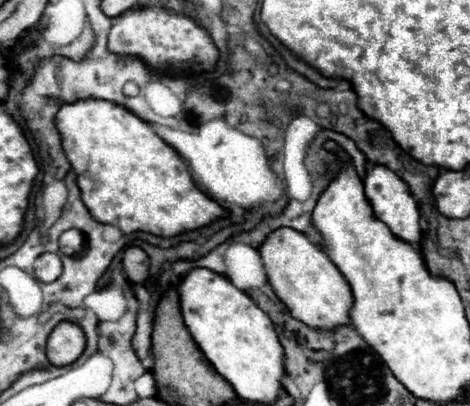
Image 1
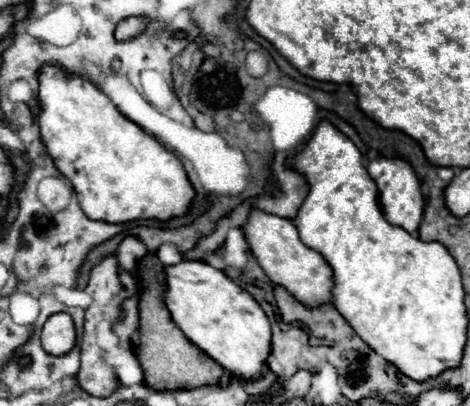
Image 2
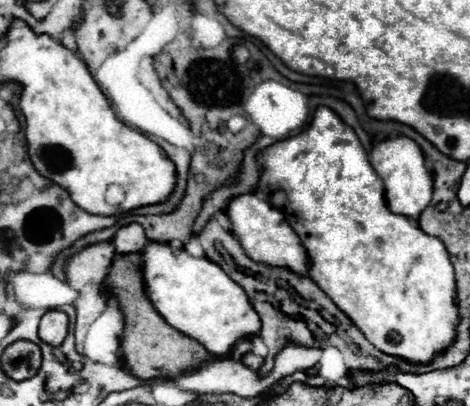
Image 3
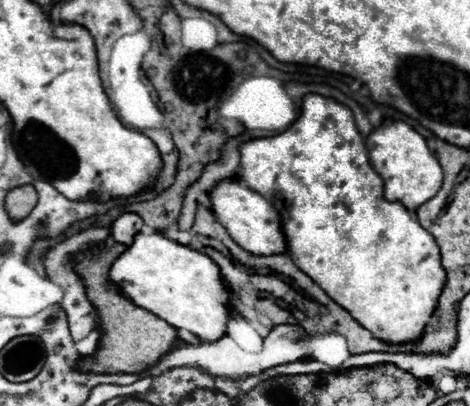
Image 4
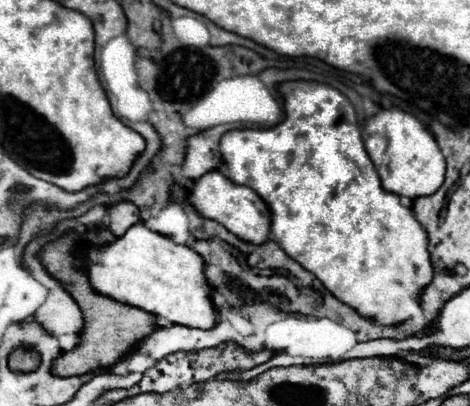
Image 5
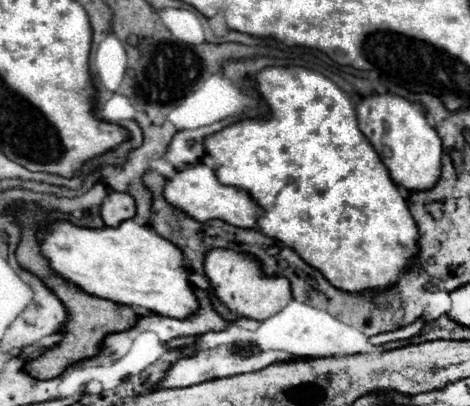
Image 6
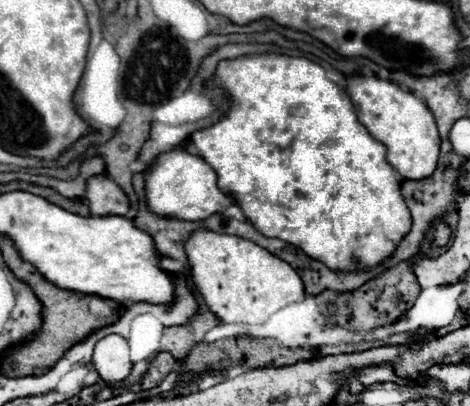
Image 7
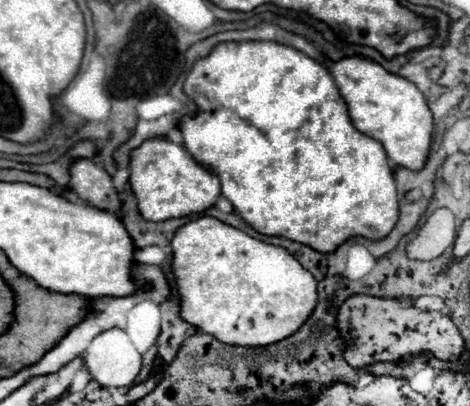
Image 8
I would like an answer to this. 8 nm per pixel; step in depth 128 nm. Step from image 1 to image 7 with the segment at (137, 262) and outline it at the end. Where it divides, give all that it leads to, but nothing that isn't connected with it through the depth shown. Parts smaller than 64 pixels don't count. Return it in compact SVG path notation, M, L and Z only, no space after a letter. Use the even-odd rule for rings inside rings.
M106 174L90 176L86 180L86 200L90 206L90 214L94 216L126 216L130 208L130 202L122 188L116 182L112 182Z

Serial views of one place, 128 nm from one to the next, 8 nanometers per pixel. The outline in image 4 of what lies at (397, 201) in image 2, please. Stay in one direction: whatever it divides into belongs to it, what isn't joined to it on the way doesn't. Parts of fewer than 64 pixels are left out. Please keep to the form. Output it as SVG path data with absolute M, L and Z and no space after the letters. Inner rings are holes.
M396 120L388 126L382 124L368 134L366 146L368 146L368 156L374 170L384 180L384 196L388 200L398 200L408 210L414 212L420 204L428 202L440 190L442 178L444 178L442 166L438 158L430 152L424 136L418 134L410 124L402 120Z

